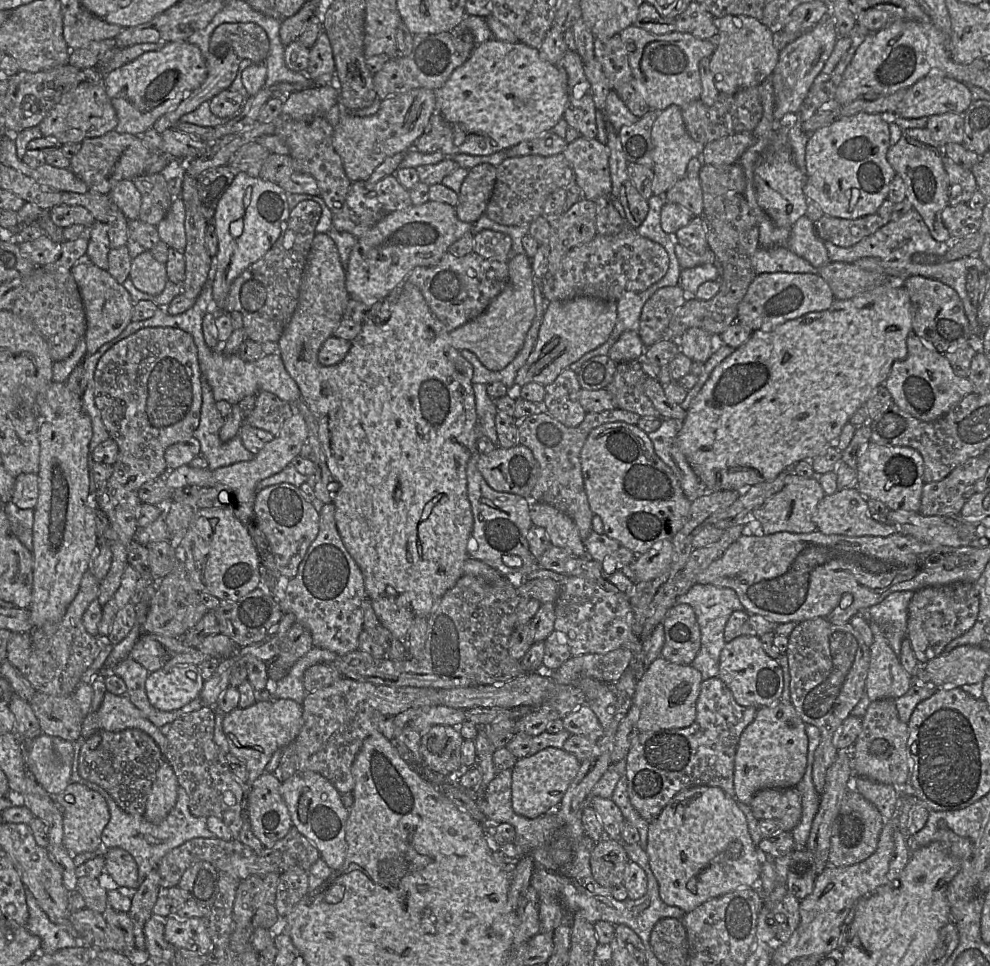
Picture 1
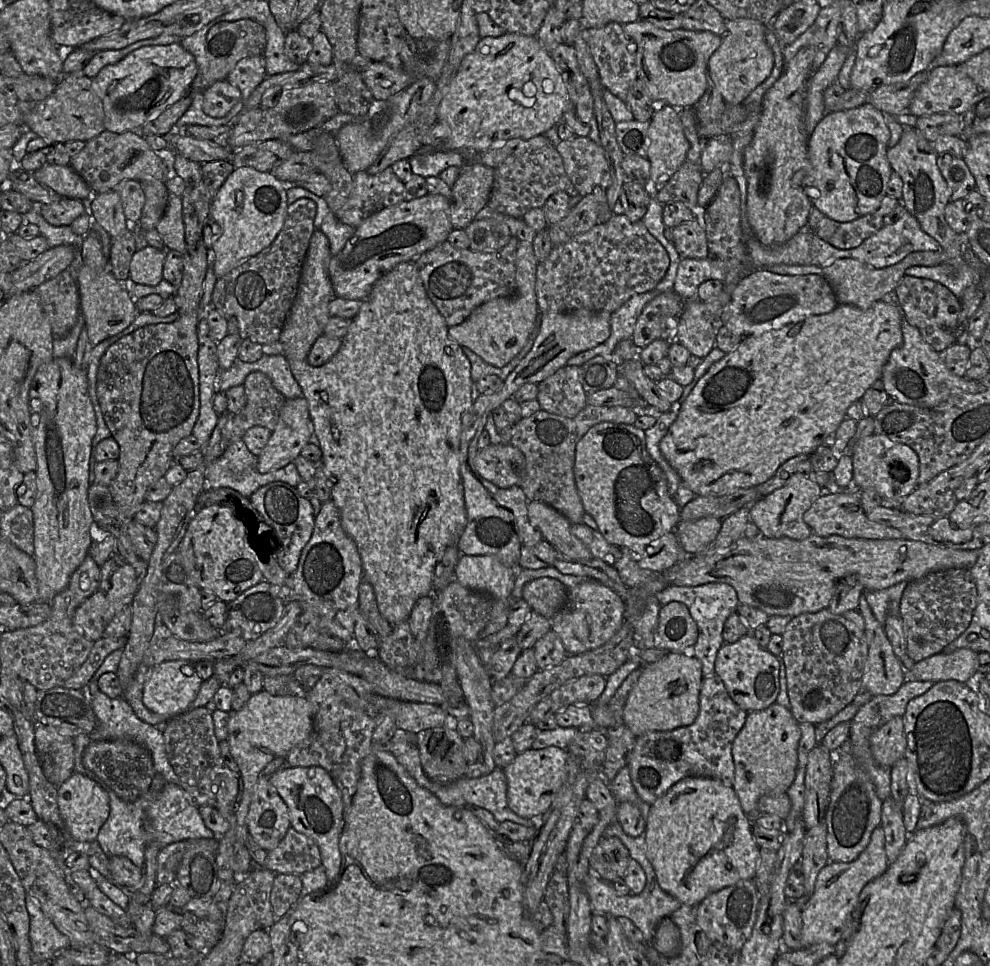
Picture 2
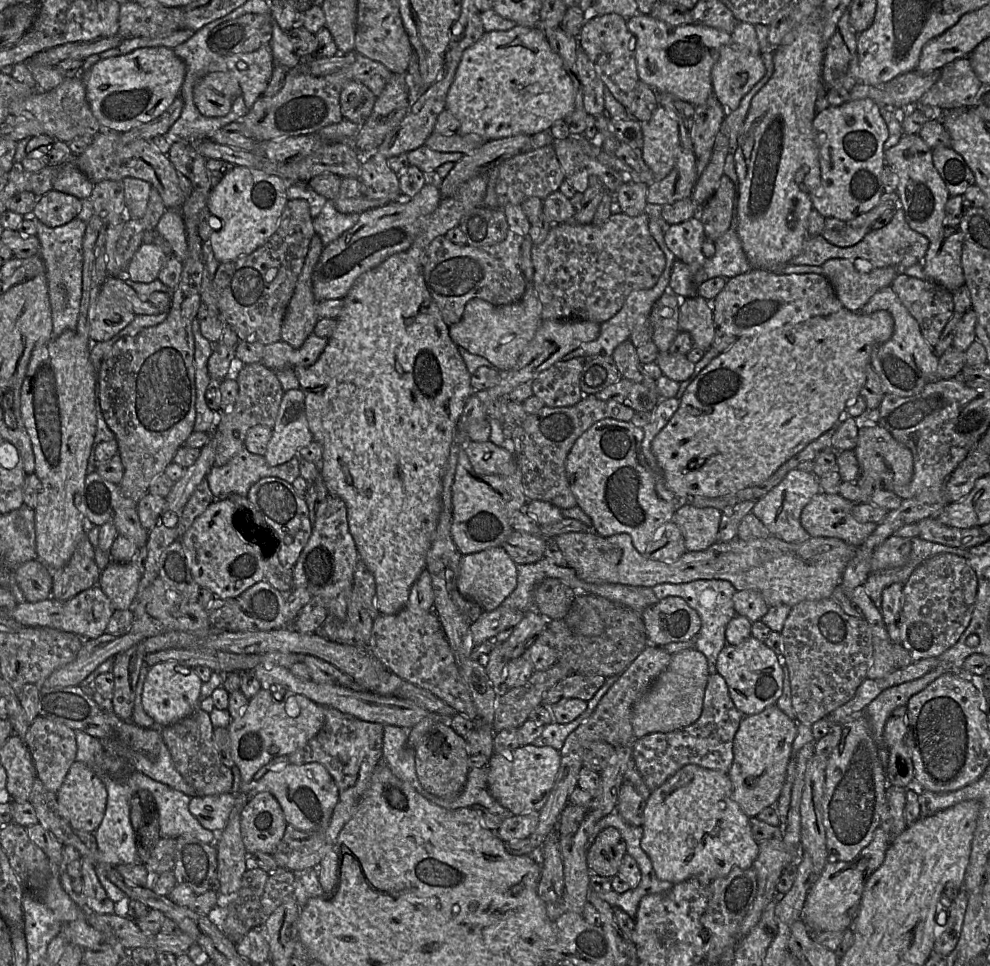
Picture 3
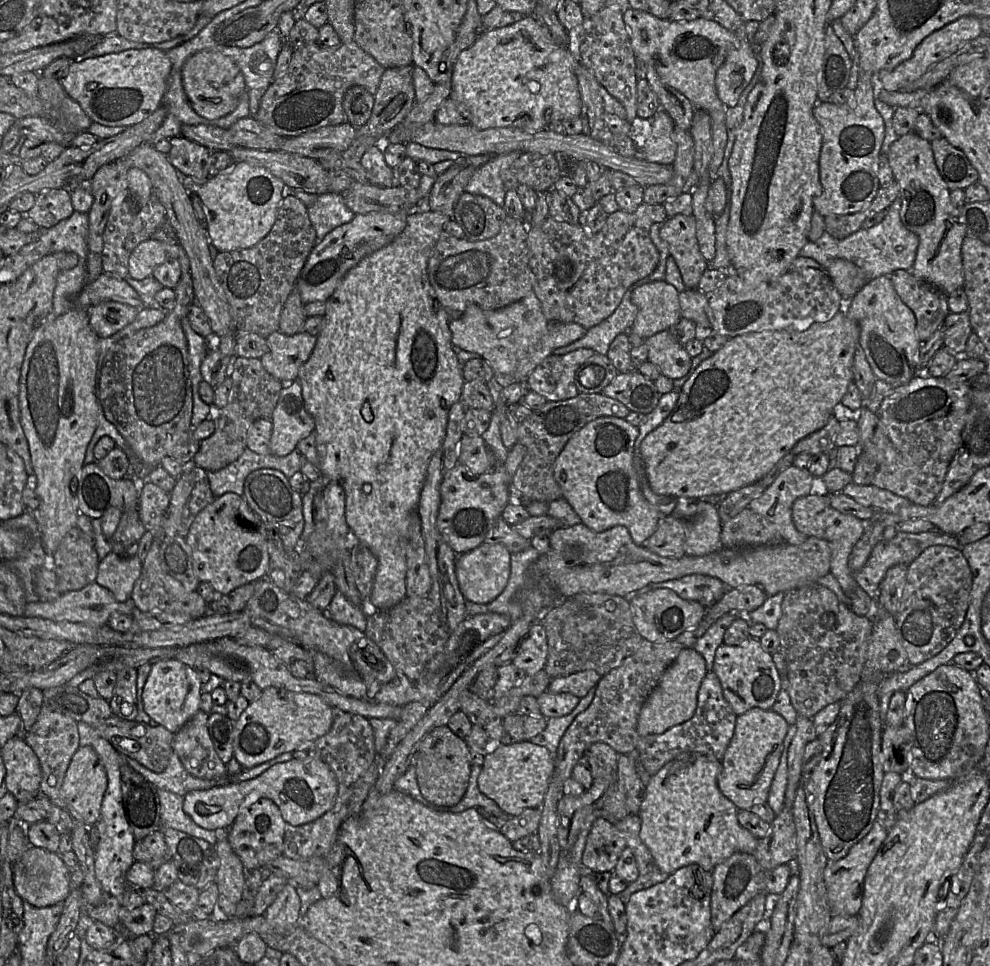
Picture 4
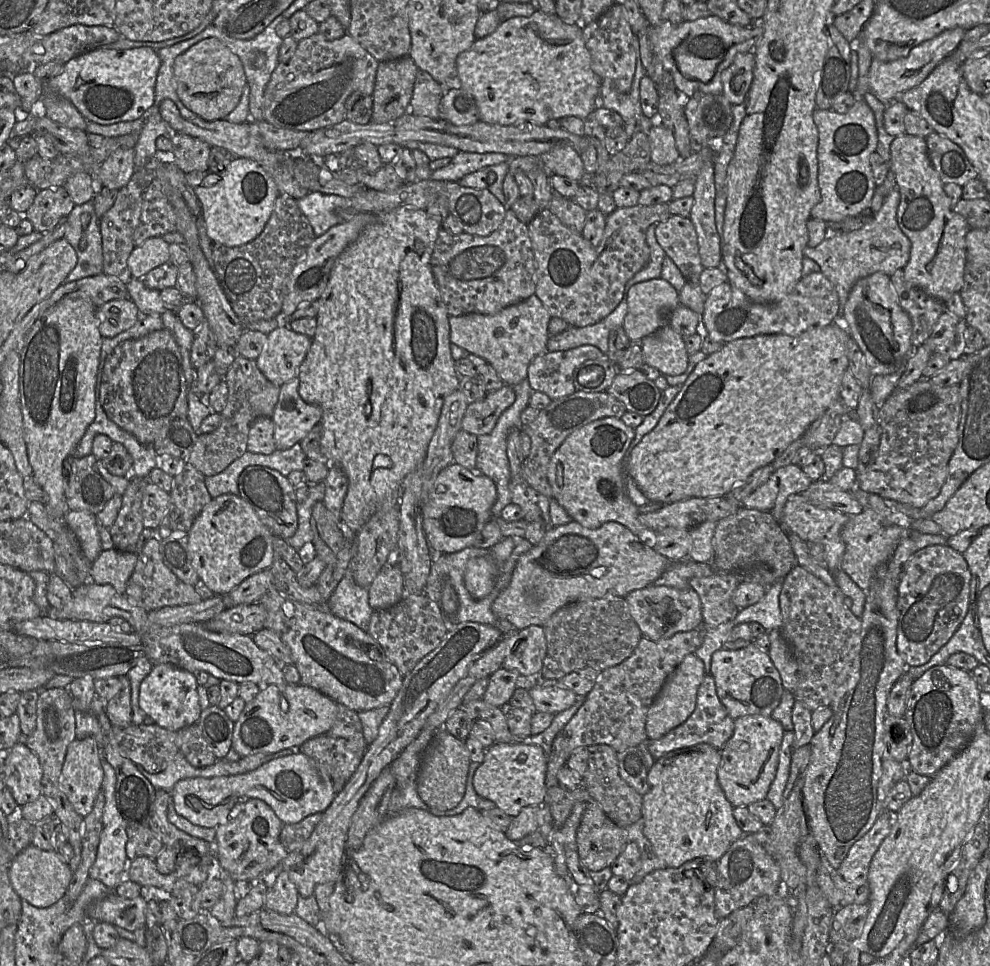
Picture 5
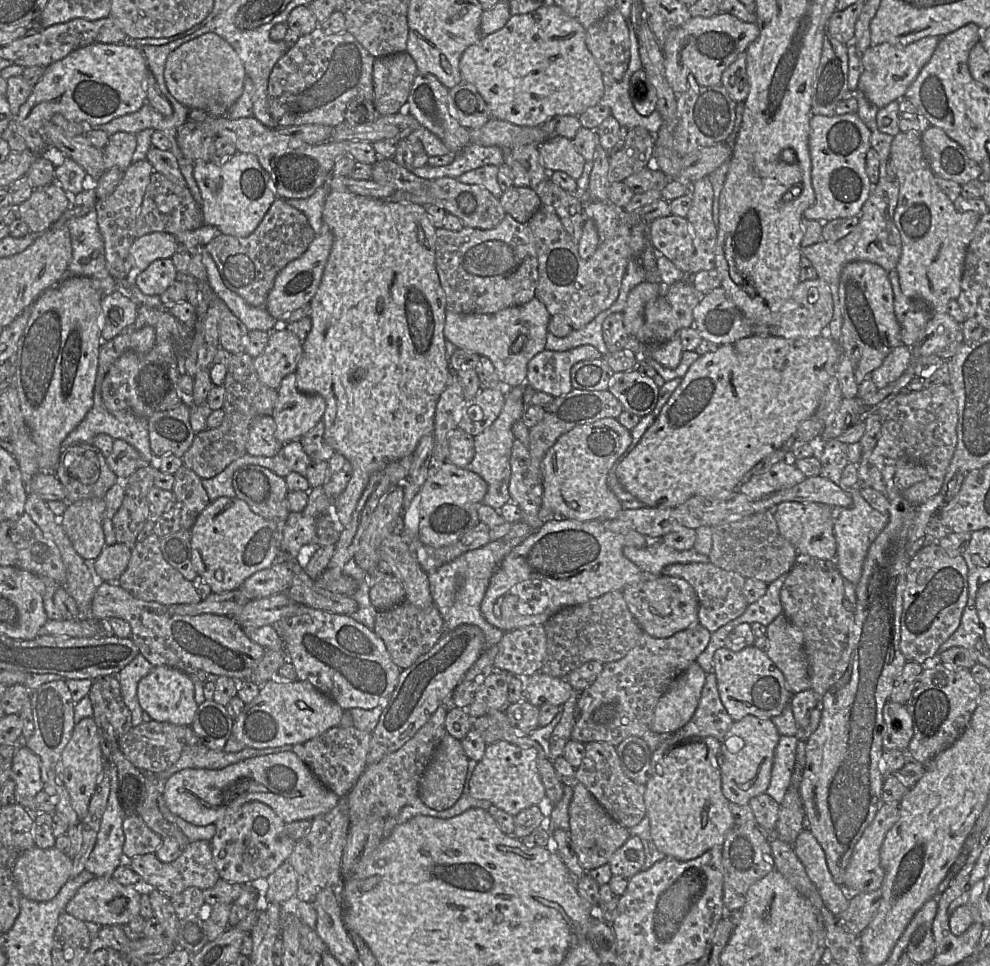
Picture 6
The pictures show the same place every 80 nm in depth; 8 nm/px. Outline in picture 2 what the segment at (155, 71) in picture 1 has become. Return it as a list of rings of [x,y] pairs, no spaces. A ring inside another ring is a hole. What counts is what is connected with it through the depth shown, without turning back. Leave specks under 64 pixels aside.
[[[180,43],[144,46],[134,50],[116,64],[103,67],[93,78],[93,87],[102,102],[105,129],[116,133],[140,132],[140,128],[146,122],[158,117],[189,91],[197,72],[194,56]]]

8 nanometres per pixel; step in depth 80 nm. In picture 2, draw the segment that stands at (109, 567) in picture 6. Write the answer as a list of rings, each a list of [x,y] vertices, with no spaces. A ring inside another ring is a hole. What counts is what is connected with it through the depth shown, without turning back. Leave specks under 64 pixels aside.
[[[121,561],[111,576],[111,588],[106,593],[103,621],[107,625],[125,606],[130,605],[138,589],[134,567]]]

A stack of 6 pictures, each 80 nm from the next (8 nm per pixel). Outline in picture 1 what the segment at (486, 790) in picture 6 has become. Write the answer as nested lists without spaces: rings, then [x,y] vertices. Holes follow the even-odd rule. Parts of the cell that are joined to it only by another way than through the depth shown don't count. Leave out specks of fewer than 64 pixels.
[[[555,747],[518,759],[511,769],[514,812],[528,819],[535,819],[556,809],[580,766],[581,762],[573,754]]]

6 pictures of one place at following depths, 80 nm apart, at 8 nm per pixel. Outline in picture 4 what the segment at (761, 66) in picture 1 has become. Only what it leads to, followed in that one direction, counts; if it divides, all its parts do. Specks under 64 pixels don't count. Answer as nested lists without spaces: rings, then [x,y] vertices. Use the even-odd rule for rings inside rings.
[[[743,26],[735,34],[737,40],[734,48],[728,52],[715,78],[718,98],[727,108],[737,105],[758,68],[757,55],[746,39]]]

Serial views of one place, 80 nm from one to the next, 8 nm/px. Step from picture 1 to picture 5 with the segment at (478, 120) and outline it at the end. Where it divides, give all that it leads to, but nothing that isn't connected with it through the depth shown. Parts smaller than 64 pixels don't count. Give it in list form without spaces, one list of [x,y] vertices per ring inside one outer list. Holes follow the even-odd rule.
[[[535,11],[529,17],[513,17],[501,22],[493,33],[475,40],[469,49],[458,55],[456,59],[457,83],[453,87],[460,87],[474,97],[480,121],[488,124],[503,126],[532,124],[543,126],[551,119],[561,119],[570,116],[578,117],[584,121],[599,105],[599,92],[602,79],[591,68],[591,56],[583,40],[582,27],[581,24],[567,24],[563,22],[557,14],[548,15],[541,11]]]

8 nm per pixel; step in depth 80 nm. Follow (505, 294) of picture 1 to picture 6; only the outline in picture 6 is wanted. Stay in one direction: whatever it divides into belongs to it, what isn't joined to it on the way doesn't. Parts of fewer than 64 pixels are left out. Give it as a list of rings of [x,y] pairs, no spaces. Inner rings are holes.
[[[537,297],[494,314],[458,314],[446,310],[444,336],[457,348],[490,359],[504,387],[524,386],[529,361],[546,349],[550,319],[546,306]]]

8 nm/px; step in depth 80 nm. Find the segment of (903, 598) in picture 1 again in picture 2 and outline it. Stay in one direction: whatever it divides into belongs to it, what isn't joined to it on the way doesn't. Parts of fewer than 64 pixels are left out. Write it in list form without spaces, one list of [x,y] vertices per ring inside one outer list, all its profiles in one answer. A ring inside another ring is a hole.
[[[907,581],[882,590],[865,590],[863,593],[876,619],[884,626],[889,614],[900,615],[900,602]]]

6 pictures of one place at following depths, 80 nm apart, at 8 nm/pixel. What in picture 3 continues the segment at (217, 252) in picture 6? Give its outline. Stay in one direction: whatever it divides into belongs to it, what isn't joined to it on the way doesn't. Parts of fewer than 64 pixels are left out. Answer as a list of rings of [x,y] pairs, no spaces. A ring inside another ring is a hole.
[[[304,199],[288,200],[280,216],[277,229],[267,242],[250,254],[219,263],[214,276],[219,318],[237,333],[240,341],[259,341],[266,346],[282,340],[283,319],[314,234],[313,218],[310,214],[308,202]]]

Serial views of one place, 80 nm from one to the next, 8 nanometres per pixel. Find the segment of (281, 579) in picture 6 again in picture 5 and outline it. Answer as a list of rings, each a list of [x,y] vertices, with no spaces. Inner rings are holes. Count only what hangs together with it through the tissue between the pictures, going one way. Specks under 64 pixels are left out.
[[[269,568],[249,576],[235,589],[223,595],[223,603],[226,609],[256,603],[270,587],[274,586],[273,576]]]

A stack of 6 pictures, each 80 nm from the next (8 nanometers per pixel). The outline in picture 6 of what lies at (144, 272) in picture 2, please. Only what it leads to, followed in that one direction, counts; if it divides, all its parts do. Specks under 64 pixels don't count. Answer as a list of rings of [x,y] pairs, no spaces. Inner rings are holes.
[[[153,232],[137,238],[130,248],[133,272],[144,271],[155,260],[172,259],[178,246],[175,235],[167,232]]]

